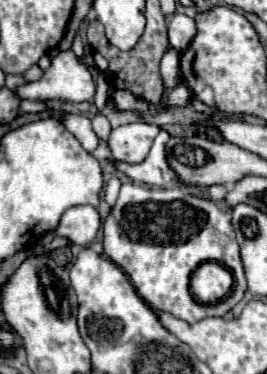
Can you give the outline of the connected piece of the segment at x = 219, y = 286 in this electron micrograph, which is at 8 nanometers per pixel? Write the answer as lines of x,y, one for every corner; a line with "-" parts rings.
203,263
193,273
190,279
190,289
193,297
200,303
213,303
223,299
231,289
233,277
219,263

